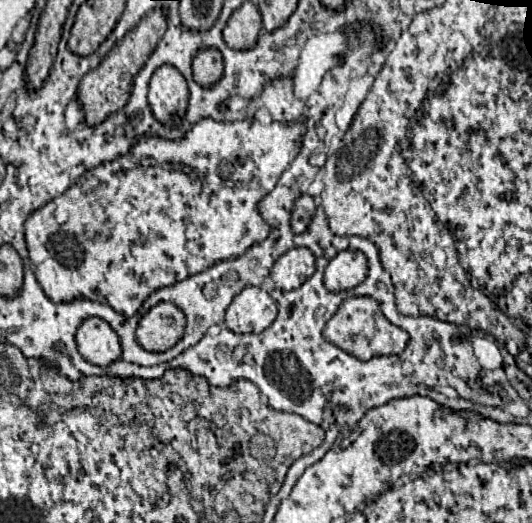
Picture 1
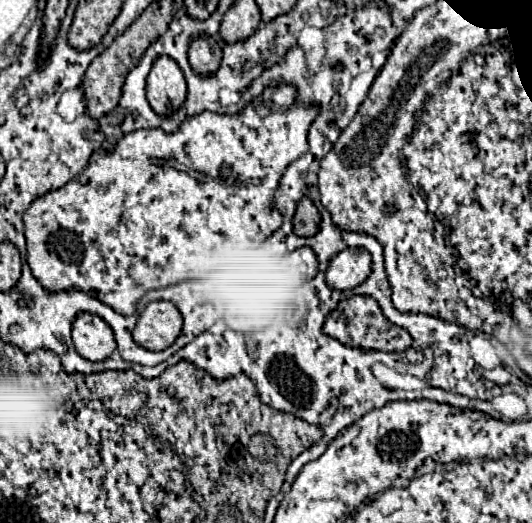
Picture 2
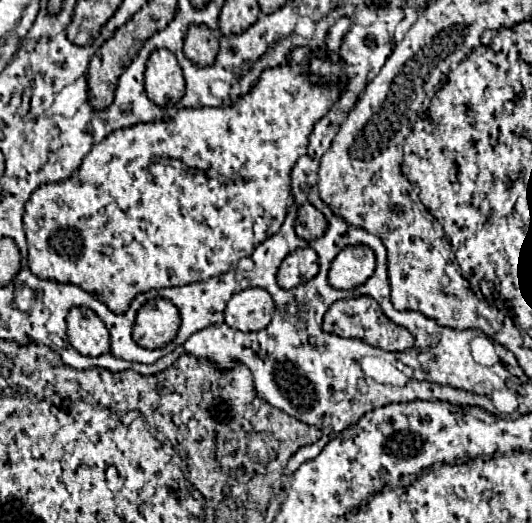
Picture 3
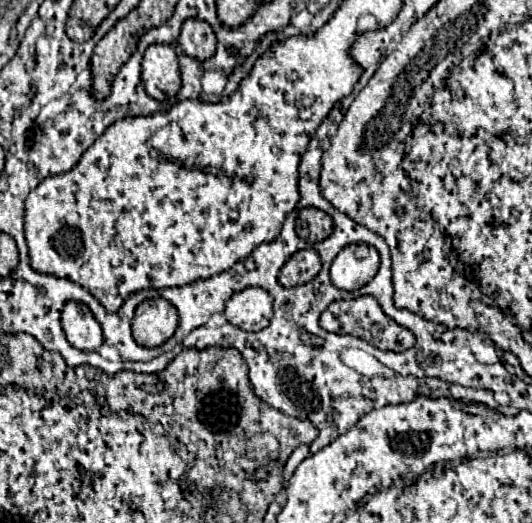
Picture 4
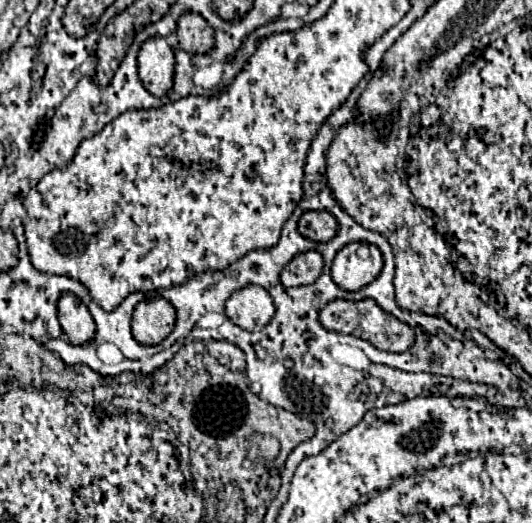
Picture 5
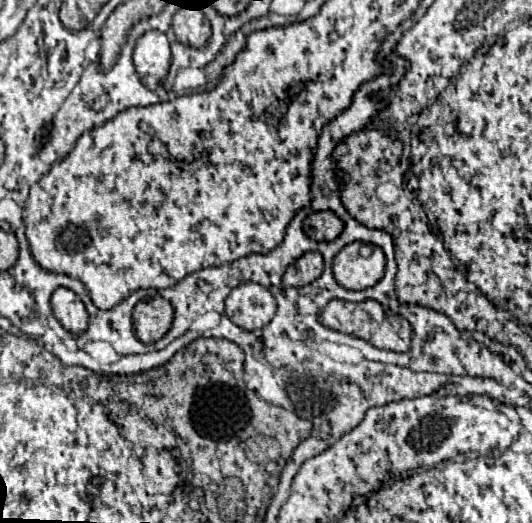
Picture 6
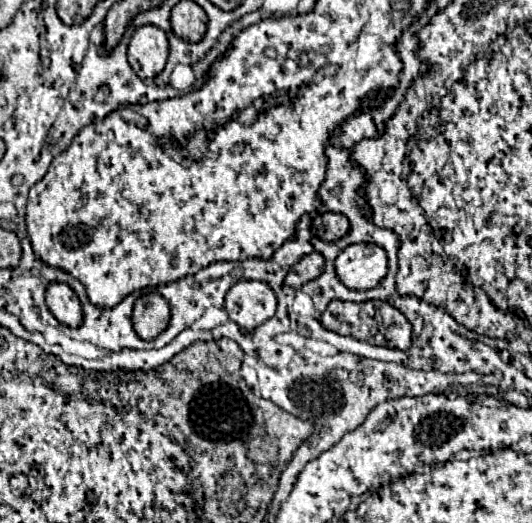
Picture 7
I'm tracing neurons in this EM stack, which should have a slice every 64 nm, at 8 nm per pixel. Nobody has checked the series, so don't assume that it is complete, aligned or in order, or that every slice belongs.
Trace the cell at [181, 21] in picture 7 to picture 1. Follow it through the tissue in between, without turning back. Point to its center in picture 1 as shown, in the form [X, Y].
[208, 65]

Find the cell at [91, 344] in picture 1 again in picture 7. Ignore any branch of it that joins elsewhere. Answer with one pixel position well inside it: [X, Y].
[61, 300]

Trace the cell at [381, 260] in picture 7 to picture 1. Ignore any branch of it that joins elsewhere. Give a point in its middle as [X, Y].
[348, 269]

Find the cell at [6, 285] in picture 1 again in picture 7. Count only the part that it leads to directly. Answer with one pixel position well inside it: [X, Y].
[2, 248]

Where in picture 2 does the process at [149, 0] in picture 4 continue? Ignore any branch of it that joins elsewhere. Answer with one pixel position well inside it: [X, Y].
[103, 82]

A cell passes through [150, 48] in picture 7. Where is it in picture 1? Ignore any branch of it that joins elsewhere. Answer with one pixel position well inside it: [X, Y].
[169, 93]

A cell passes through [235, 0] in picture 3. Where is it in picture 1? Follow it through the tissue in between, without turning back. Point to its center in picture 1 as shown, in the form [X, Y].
[242, 31]

